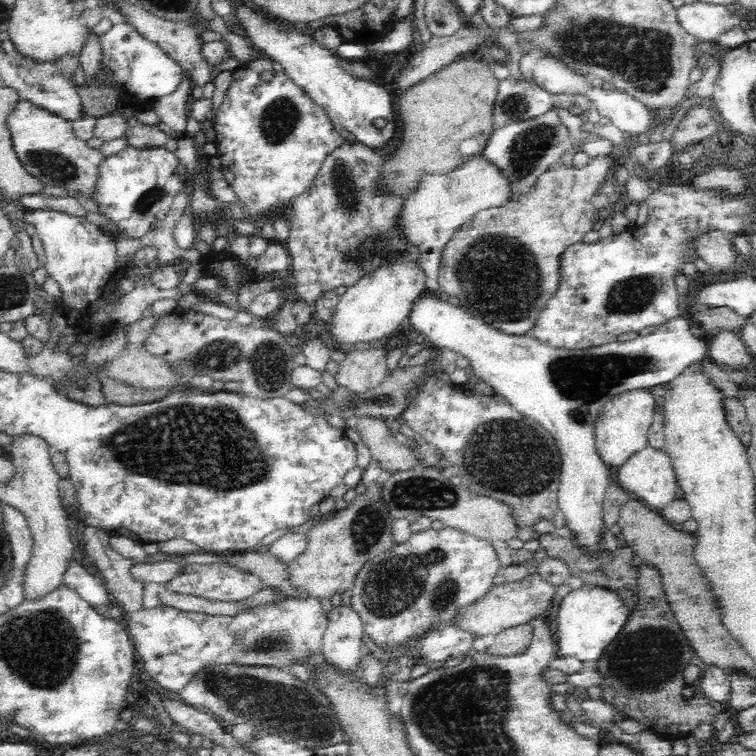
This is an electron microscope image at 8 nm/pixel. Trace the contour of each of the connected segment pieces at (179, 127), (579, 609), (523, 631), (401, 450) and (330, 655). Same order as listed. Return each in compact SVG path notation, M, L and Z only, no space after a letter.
M184 78L182 84L172 94L166 94L164 98L158 98L152 104L152 110L160 118L160 122L170 126L178 136L186 134L186 128L188 128L190 104L194 102L192 90L194 88L190 86L190 80Z
M588 584L578 590L566 594L558 608L558 656L576 658L580 662L594 662L602 656L604 648L620 634L622 626L626 626L632 608L624 604L624 600L614 592L598 584Z
M520 624L514 628L508 628L500 634L496 634L494 642L490 648L486 648L488 654L494 658L510 658L510 656L520 656L528 650L532 644L532 632L528 624Z
M350 418L348 430L356 428L360 432L362 442L370 448L372 460L378 460L382 464L384 474L394 474L402 470L416 470L422 466L422 460L418 458L418 450L406 448L396 442L394 434L390 432L388 420L374 420L374 418Z
M332 606L330 620L324 632L324 646L322 652L328 662L336 664L340 670L358 670L360 662L360 648L364 640L364 628L362 628L362 616L350 608L344 606Z

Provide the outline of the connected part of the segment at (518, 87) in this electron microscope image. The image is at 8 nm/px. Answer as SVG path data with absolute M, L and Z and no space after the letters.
M510 76L500 82L500 94L494 106L494 128L536 120L548 114L552 106L552 92Z

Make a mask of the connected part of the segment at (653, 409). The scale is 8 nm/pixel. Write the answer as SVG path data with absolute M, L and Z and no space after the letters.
M650 388L640 390L626 390L618 396L614 396L610 402L604 404L600 410L600 416L596 420L596 446L602 456L602 460L612 468L622 468L634 454L644 450L648 446L648 434L652 424L656 422L654 416L660 414L660 408L656 404L656 396Z

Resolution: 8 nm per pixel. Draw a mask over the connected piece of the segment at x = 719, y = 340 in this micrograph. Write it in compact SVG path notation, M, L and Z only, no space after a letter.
M724 328L716 336L708 338L710 342L710 360L726 366L728 370L742 370L752 362L752 354L748 352L746 342L740 338L738 330Z

